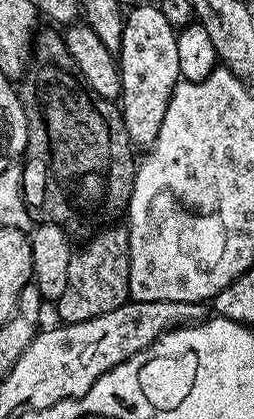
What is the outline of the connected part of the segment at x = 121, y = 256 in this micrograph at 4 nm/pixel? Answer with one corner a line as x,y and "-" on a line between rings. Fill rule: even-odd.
121,223
94,232
82,244
86,245
74,252
71,263
67,263
67,288
55,303
58,322
87,323
87,319
99,319
99,315
107,315
107,311
115,311
130,300
129,230
124,224
117,224

